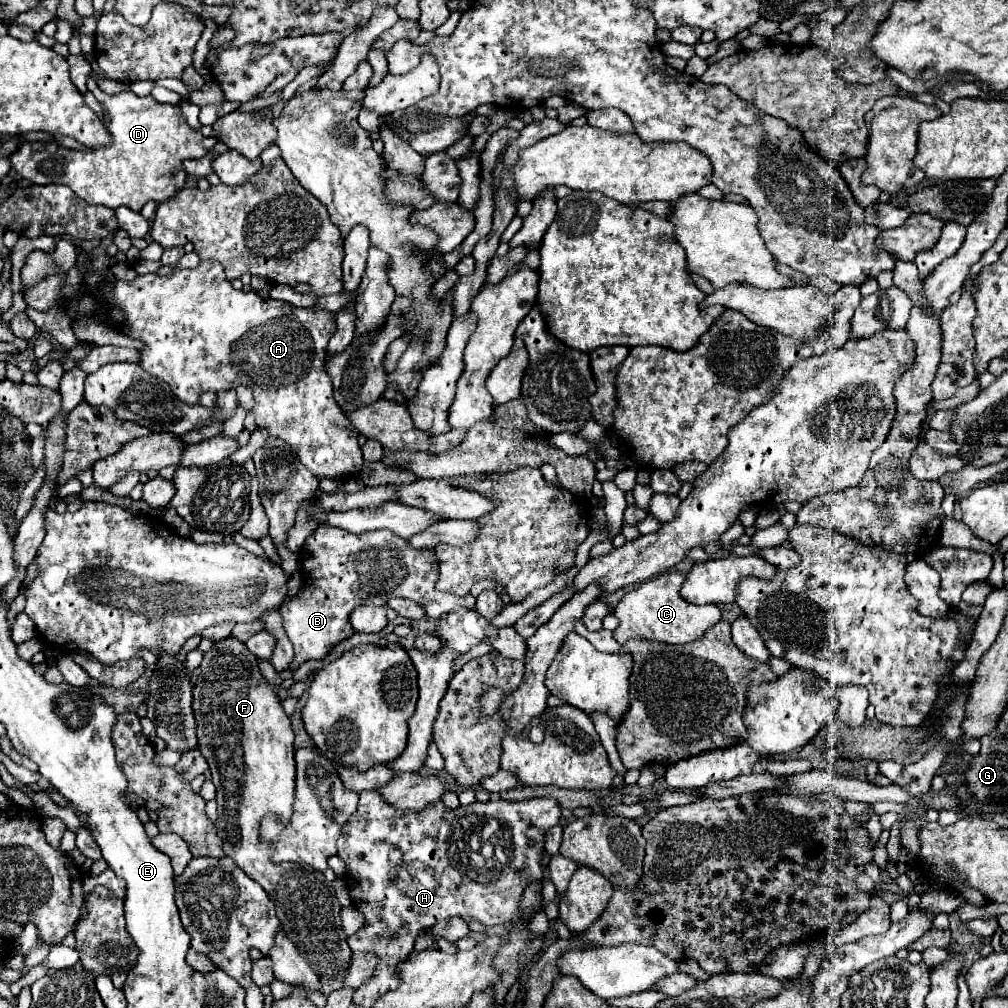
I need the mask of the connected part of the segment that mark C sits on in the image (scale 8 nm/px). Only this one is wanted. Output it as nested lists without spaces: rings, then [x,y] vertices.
[[[664,573],[626,593],[614,609],[614,615],[620,619],[620,625],[614,629],[616,641],[624,645],[630,639],[648,639],[668,645],[684,645],[702,639],[702,635],[720,621],[722,609],[716,605],[694,605],[684,601],[680,597],[682,581],[682,573]]]

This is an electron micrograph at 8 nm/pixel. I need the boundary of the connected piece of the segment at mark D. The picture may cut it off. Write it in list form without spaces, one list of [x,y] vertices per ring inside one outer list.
[[[92,87],[94,97],[104,109],[106,125],[112,133],[114,143],[104,149],[94,151],[58,151],[56,141],[34,141],[24,143],[12,157],[10,163],[14,171],[36,183],[60,183],[68,185],[80,199],[106,207],[126,205],[132,211],[140,211],[148,201],[162,203],[176,195],[184,187],[186,171],[182,161],[204,157],[214,145],[214,137],[204,137],[200,131],[192,129],[180,105],[158,103],[152,95],[138,97],[132,91],[122,91],[118,95],[106,95],[98,87]]]

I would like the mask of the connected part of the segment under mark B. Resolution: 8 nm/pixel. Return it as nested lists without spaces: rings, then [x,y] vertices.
[[[318,525],[318,529],[306,537],[300,551],[304,585],[302,589],[282,605],[282,627],[294,645],[292,669],[310,659],[324,659],[328,651],[340,641],[348,639],[354,629],[348,625],[348,617],[358,605],[386,605],[394,597],[412,599],[426,609],[428,617],[442,617],[456,607],[474,609],[476,599],[472,595],[456,597],[440,593],[436,589],[438,559],[434,549],[414,549],[406,539],[392,531],[368,531],[354,535],[340,527]]]

